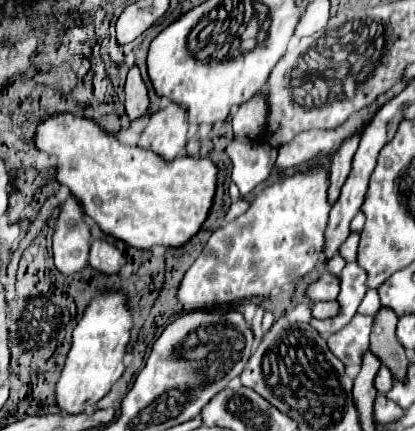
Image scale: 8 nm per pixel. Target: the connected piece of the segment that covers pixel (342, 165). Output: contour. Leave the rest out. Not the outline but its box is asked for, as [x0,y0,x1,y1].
[329,134,359,204]

